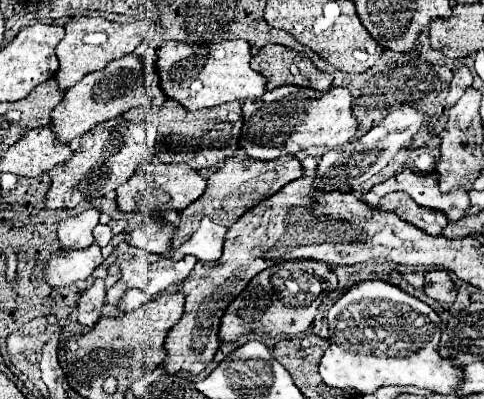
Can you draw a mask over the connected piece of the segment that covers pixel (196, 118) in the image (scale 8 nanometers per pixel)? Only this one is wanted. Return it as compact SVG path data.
M168 99L160 107L150 107L146 111L146 119L154 121L160 133L158 141L158 157L162 163L186 163L192 169L208 169L216 167L220 161L236 155L240 151L240 137L244 117L240 111L240 103L224 103L212 109L188 111L178 101Z

